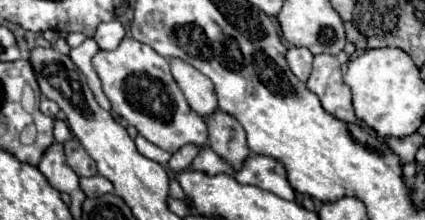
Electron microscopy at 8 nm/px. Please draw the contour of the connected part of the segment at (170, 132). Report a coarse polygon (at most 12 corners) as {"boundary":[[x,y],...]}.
{"boundary":[[126,37],[92,65],[112,111],[176,153],[208,143],[170,61]]}

